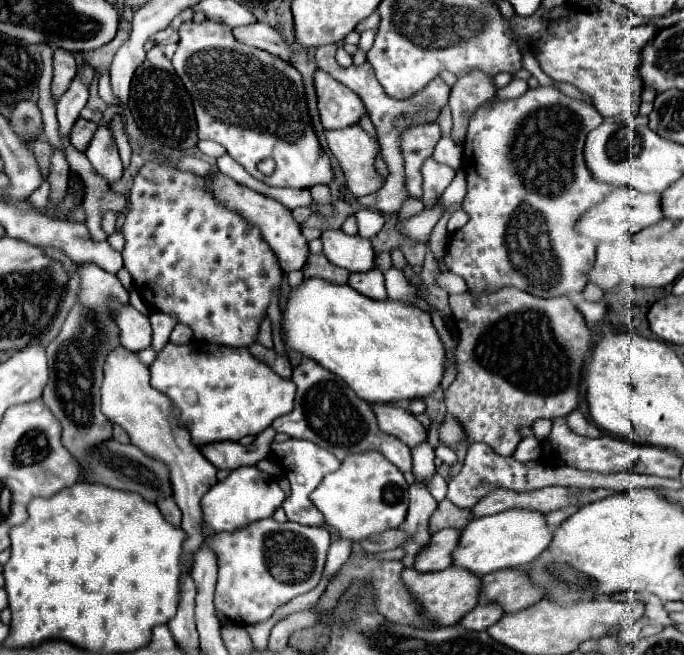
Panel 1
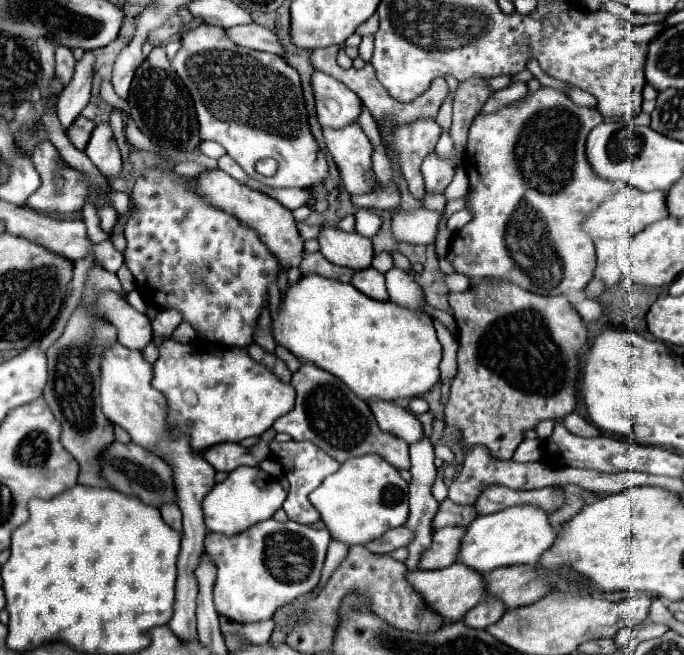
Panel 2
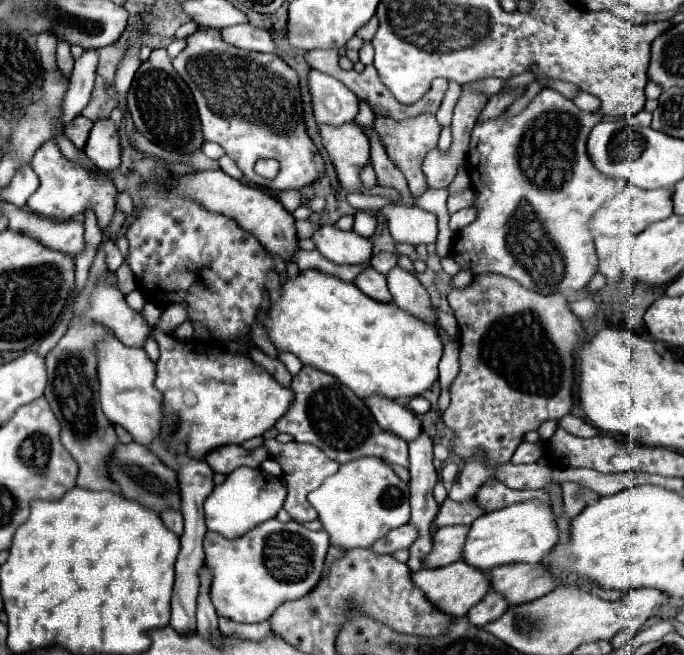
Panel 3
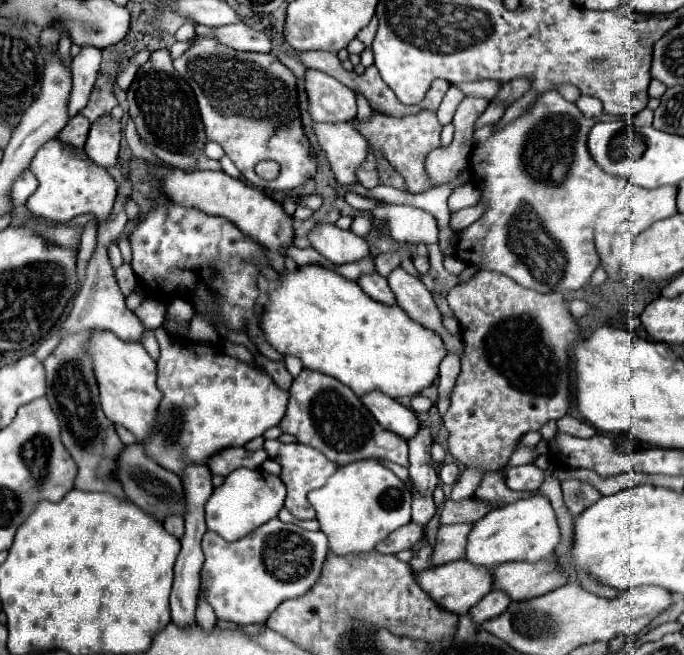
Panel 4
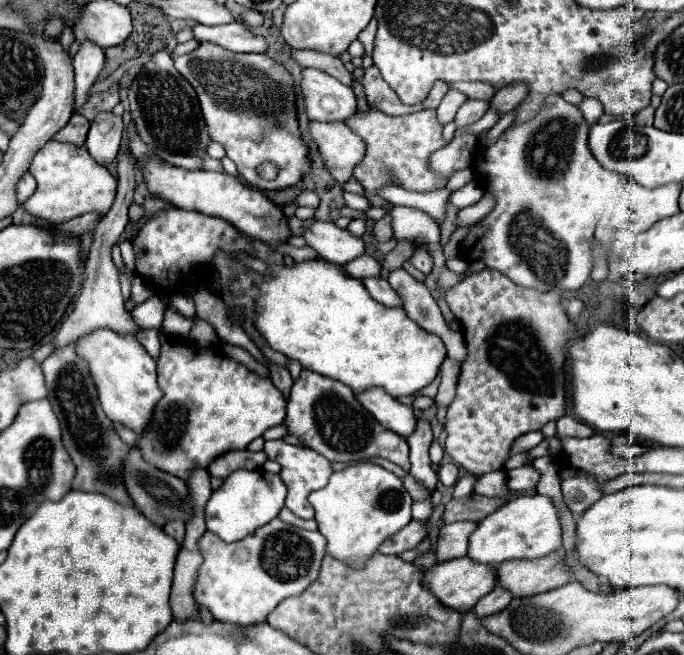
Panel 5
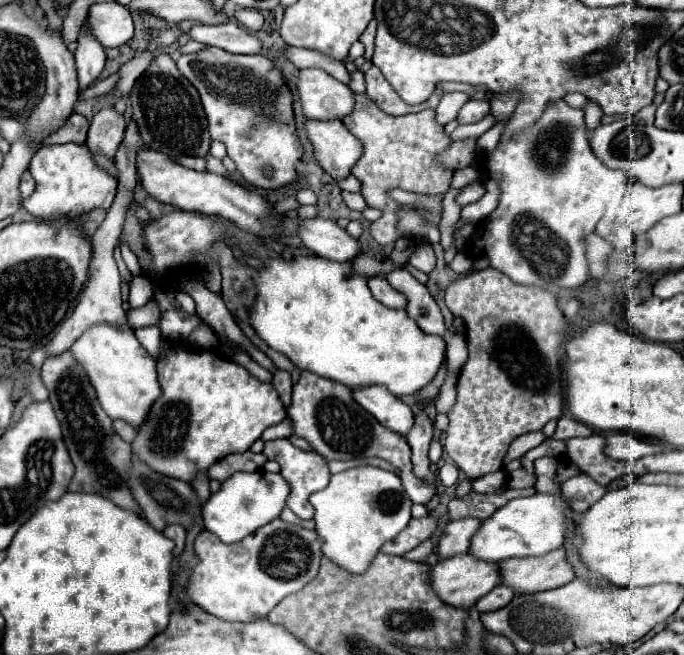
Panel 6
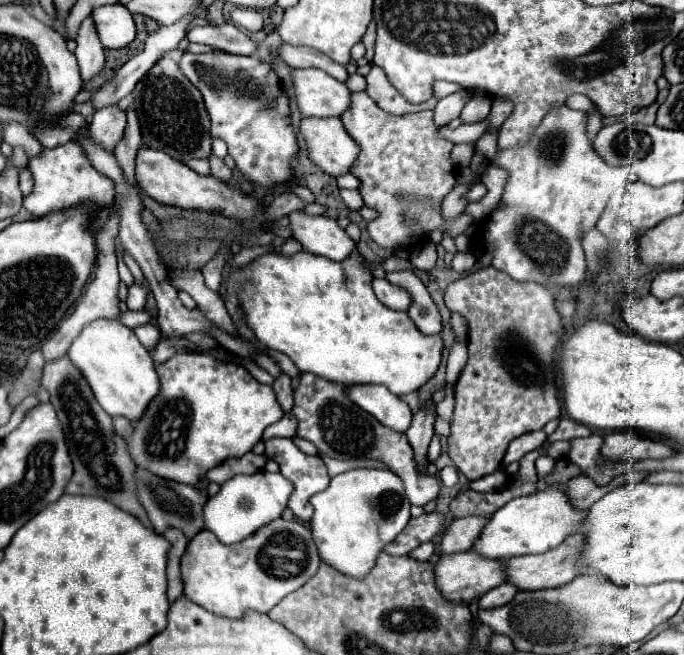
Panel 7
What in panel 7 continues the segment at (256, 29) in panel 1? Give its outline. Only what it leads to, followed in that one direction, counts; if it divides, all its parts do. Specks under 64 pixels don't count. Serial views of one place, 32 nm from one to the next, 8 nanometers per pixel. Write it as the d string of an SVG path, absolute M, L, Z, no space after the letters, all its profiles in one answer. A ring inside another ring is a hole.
M224 22L222 26L194 26L188 30L188 40L190 42L202 42L212 48L224 50L228 54L244 54L252 56L256 54L256 42L250 40L236 24Z

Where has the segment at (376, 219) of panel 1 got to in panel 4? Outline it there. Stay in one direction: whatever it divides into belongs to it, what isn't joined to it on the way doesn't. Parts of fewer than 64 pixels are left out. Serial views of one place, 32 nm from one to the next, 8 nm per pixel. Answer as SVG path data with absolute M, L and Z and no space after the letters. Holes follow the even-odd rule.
M358 214L358 216L354 218L352 226L350 226L350 230L352 230L354 234L358 234L358 236L370 234L372 228L374 228L374 222L372 222L372 216L368 216L368 214Z

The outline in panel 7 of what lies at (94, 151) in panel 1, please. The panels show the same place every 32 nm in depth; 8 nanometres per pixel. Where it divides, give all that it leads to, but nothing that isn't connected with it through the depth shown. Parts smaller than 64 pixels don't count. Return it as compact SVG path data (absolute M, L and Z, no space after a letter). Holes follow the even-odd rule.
M118 106L98 110L88 126L92 142L100 144L106 152L114 152L116 144L122 140L124 128L126 128L126 114L118 110Z

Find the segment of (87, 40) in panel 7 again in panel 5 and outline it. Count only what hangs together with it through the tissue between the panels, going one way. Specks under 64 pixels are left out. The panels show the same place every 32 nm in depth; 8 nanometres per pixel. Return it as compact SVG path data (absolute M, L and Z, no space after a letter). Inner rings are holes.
M82 42L78 54L72 58L72 66L74 66L74 112L80 110L86 100L88 100L88 92L92 88L92 84L98 80L98 74L104 66L104 50L96 44L88 44Z

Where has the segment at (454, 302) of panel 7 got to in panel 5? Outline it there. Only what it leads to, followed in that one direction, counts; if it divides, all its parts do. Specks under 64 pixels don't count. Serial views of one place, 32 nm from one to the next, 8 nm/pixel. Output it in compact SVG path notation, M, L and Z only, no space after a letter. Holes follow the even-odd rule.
M496 270L466 276L446 292L446 302L462 326L468 354L458 376L456 396L446 414L446 452L464 470L486 474L502 470L512 444L526 432L540 430L546 422L566 414L566 348L576 338L576 326L562 310L560 292L538 292L508 280Z

